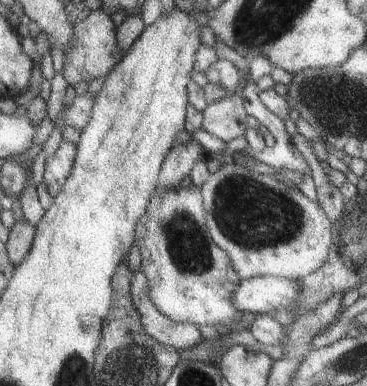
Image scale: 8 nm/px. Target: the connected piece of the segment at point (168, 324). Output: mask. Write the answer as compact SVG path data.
M135 272L131 292L134 304L141 312L145 331L154 337L154 340L166 346L174 346L179 351L194 348L204 342L204 336L197 324L176 322L156 308L150 298L150 280L145 272Z

